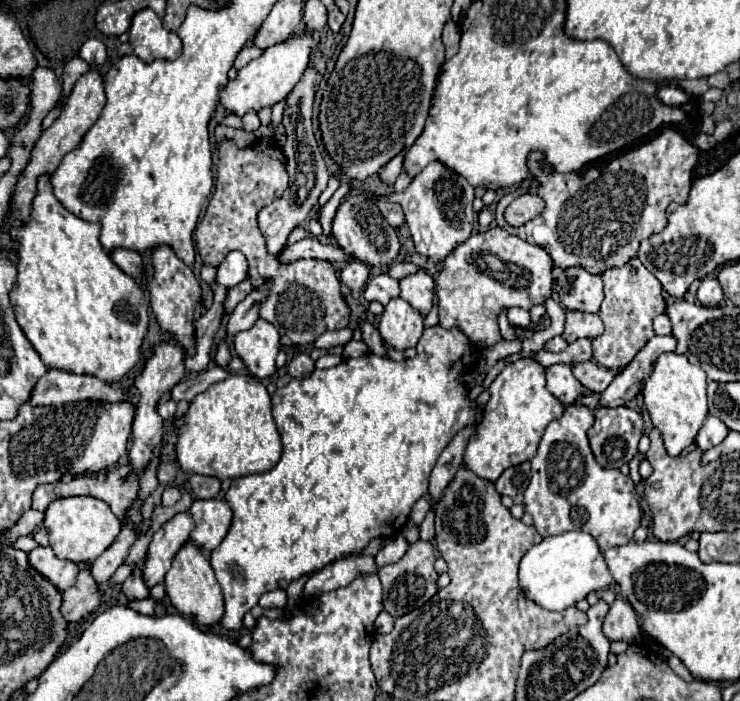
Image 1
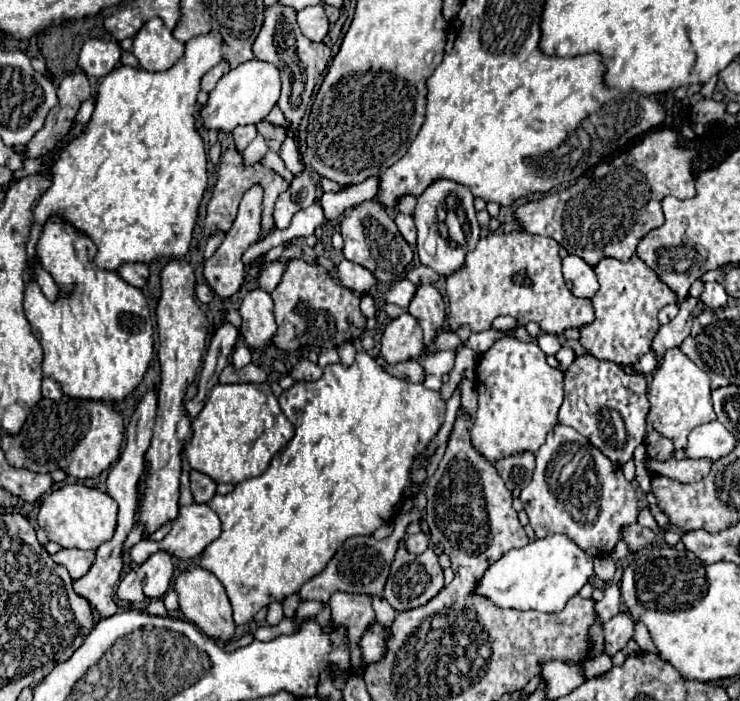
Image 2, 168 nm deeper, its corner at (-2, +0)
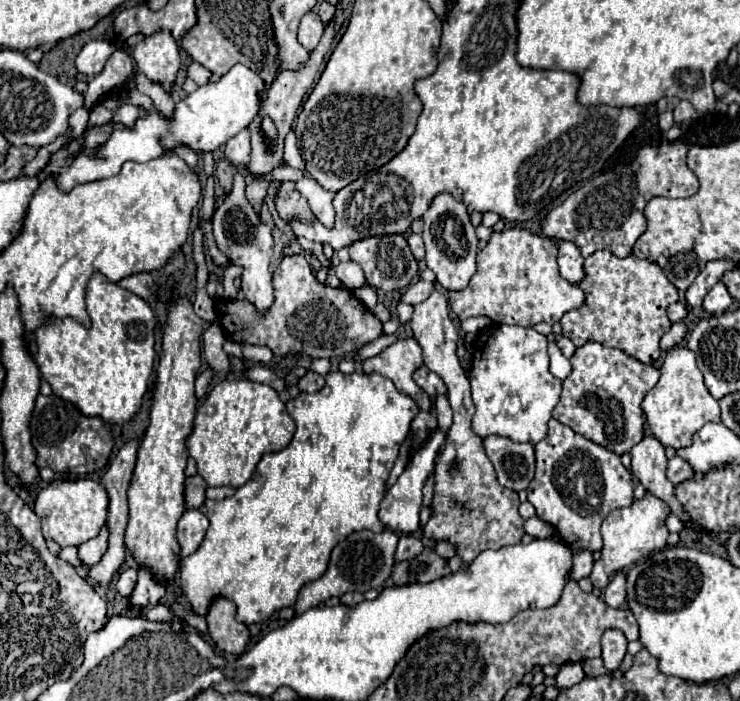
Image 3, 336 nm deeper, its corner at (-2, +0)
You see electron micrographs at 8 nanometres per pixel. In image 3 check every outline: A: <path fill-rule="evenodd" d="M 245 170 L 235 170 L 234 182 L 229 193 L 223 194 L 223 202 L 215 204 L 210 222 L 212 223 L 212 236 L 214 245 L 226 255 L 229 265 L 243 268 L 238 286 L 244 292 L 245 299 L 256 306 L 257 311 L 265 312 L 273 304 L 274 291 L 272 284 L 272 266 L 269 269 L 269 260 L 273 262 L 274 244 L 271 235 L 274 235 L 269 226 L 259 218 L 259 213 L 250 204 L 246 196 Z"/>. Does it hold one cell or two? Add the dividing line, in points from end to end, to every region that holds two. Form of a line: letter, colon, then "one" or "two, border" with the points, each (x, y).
A: one

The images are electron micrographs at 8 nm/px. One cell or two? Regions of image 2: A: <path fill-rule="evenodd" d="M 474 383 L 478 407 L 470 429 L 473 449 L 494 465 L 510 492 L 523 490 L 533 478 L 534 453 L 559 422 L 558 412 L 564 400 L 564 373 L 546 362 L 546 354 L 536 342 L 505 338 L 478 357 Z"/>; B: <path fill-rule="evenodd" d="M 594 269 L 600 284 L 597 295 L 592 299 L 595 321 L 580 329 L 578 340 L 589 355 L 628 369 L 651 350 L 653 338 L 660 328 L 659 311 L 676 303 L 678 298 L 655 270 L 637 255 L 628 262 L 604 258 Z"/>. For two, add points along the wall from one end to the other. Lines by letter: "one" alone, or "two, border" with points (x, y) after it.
A: two, border (533, 453), (525, 450), (521, 453), (501, 458), (494, 465)
B: one

